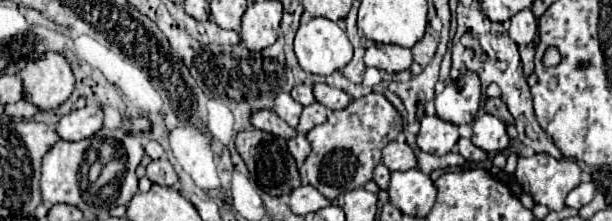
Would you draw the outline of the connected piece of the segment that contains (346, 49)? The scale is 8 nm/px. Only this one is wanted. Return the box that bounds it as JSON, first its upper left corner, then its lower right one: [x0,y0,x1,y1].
[294,18,352,74]

